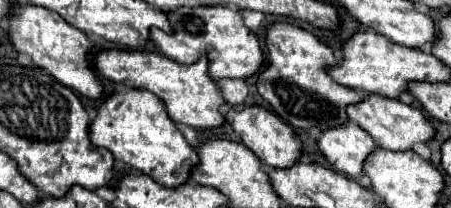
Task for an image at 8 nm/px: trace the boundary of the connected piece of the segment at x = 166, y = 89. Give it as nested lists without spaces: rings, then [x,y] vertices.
[[[103,49],[99,53],[93,53],[93,67],[101,77],[109,81],[155,93],[165,103],[165,109],[175,123],[185,123],[195,129],[211,129],[223,125],[225,121],[223,113],[219,111],[223,97],[213,79],[207,75],[205,57],[193,65],[181,65],[173,59],[145,49]]]

